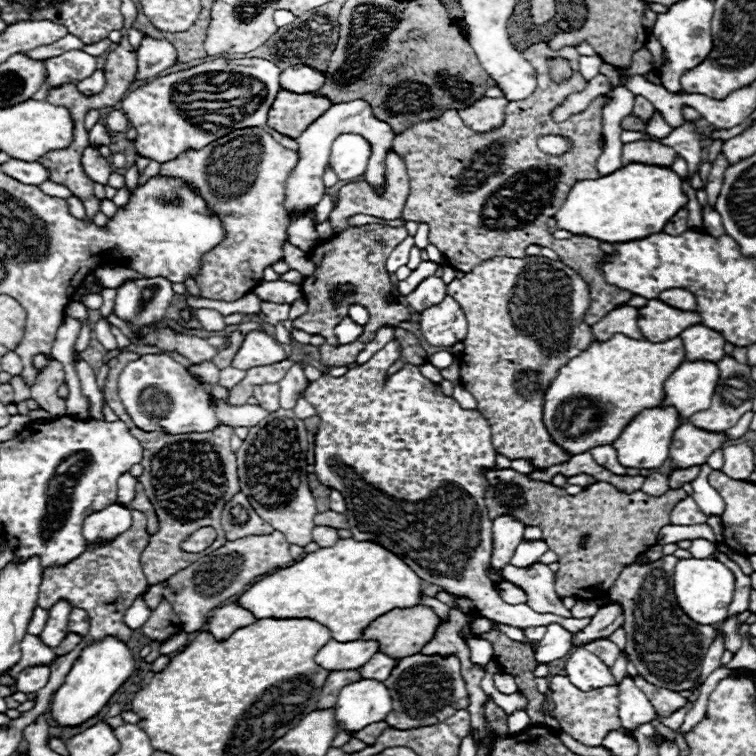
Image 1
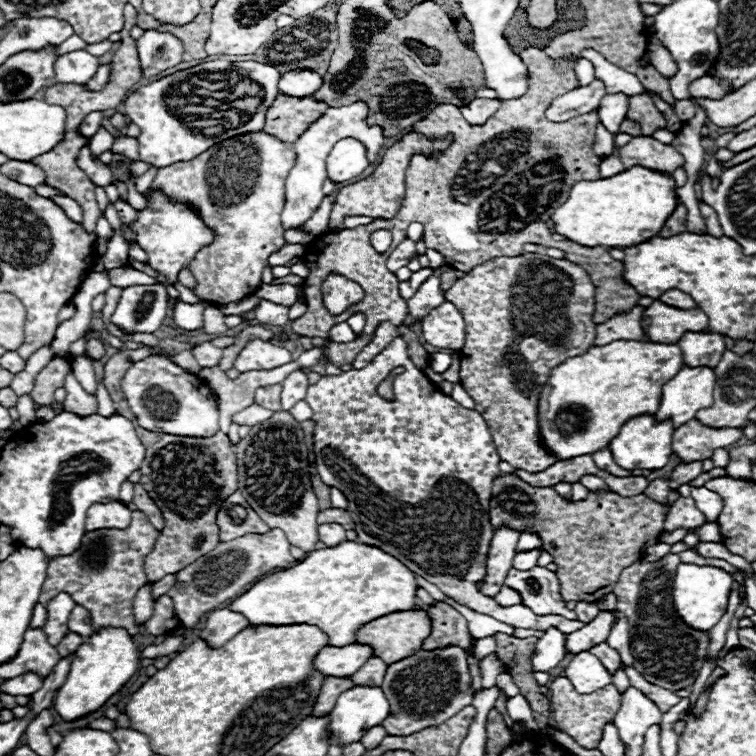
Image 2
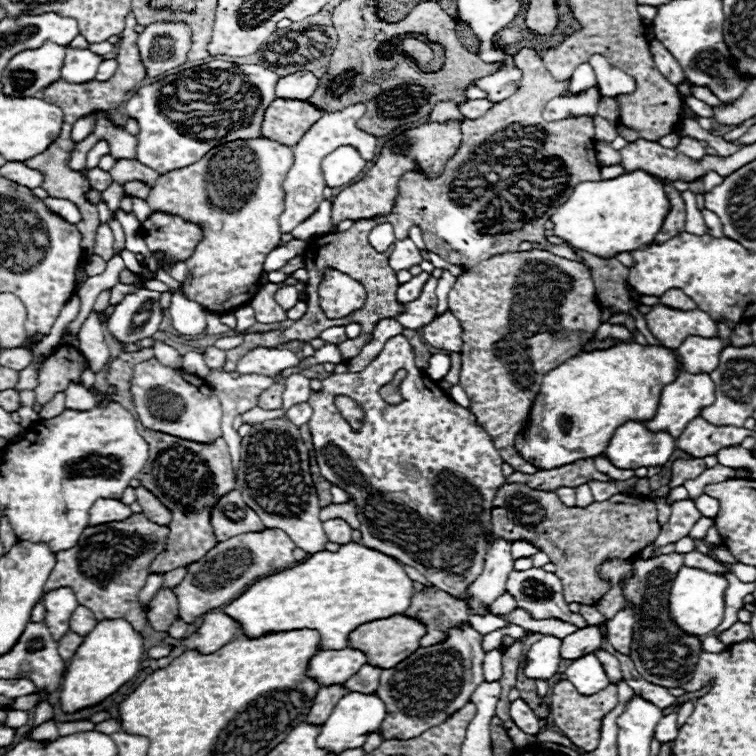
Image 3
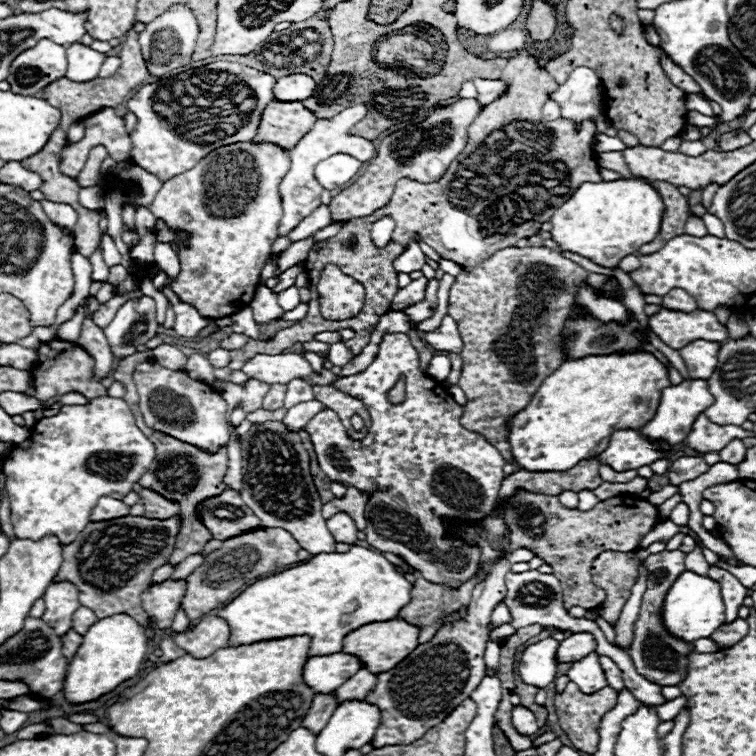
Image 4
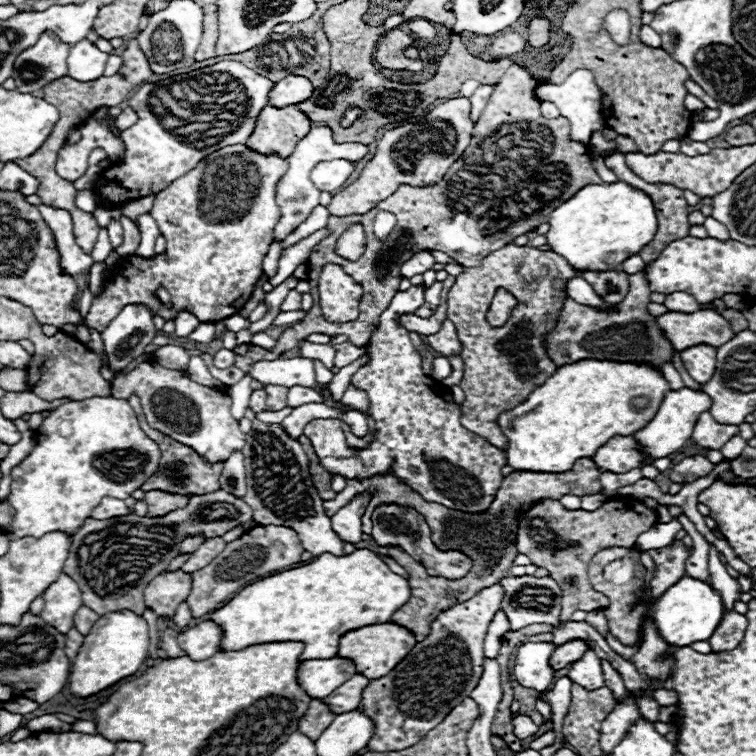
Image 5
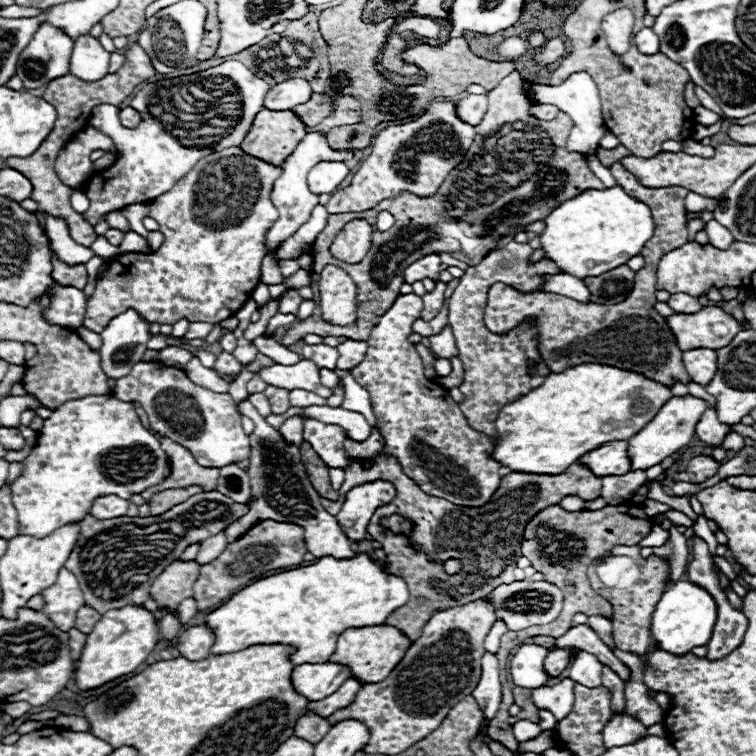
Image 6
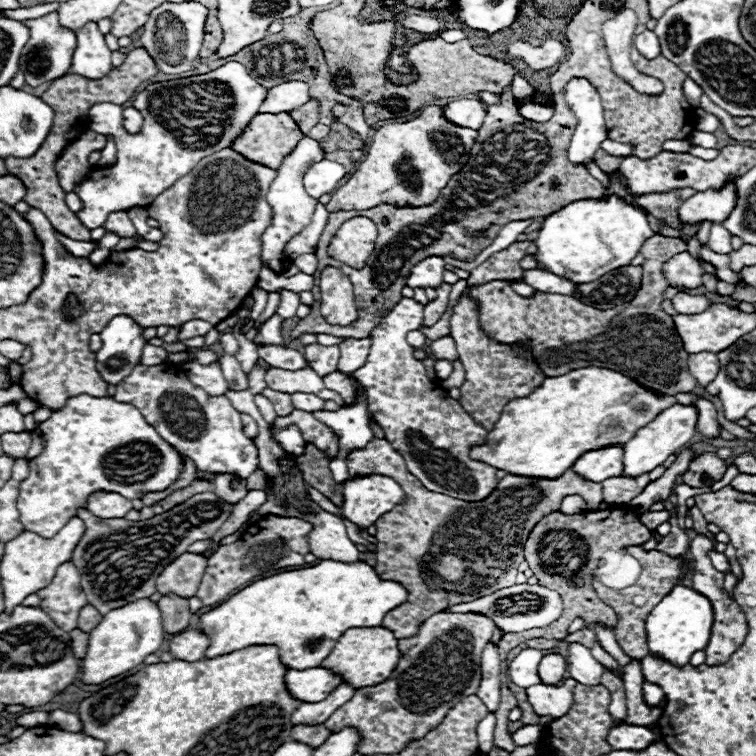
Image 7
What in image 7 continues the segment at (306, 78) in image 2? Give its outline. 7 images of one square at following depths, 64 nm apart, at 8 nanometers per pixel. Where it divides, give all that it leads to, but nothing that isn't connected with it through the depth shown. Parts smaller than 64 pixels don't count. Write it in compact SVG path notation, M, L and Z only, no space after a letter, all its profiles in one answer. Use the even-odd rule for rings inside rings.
M284 82L268 90L260 112L290 112L310 100L310 88L306 82Z

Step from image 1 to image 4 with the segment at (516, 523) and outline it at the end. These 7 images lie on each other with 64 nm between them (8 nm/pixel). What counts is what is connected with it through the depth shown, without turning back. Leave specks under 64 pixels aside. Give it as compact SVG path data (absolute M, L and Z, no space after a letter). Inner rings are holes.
M504 554L498 562L488 566L484 580L476 584L472 590L472 600L468 604L468 612L448 616L438 636L434 636L428 644L416 646L414 652L408 654L396 668L378 674L376 688L366 696L368 702L374 702L382 710L380 726L374 734L374 746L382 748L386 744L408 744L424 736L426 730L440 724L448 712L458 708L470 694L476 690L480 680L484 678L484 648L488 642L486 624L490 622L490 614L494 606L506 596L504 578L510 572L512 564ZM480 656L482 656L482 672L480 672Z

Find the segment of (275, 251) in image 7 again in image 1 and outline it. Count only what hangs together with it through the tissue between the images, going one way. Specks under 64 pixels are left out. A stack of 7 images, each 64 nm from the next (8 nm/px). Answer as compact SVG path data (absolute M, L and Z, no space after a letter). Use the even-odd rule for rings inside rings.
M366 100L340 102L340 104L332 104L296 140L298 146L300 146L300 152L298 152L300 158L298 158L298 164L296 164L292 176L288 178L288 184L286 184L286 208L288 208L290 214L302 212L302 210L306 210L310 206L316 206L320 202L320 198L326 194L324 192L326 188L324 188L324 182L322 182L324 166L328 164L332 142L336 140L336 136L340 136L344 132L356 132L356 134L364 136L372 144L372 156L369 158L364 179L378 194L384 192L384 186L386 186L386 170L384 170L384 166L386 166L386 154L392 150L392 140L396 138L396 134L394 134L394 130L386 122L374 118L372 108L370 108L370 104Z

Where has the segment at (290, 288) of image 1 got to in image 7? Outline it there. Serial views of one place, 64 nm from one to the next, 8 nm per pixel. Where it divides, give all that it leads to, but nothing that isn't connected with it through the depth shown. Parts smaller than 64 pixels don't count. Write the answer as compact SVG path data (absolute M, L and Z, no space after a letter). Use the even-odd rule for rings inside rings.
M280 290L280 304L276 308L276 314L284 318L294 318L296 310L300 306L300 296L292 290Z

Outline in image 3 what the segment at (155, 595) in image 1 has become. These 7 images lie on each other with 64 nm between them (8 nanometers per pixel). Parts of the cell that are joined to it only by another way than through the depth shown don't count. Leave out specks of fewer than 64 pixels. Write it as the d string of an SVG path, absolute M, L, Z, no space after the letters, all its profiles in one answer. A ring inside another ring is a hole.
M184 566L184 568L176 568L176 572L168 572L168 574L164 574L164 584L162 584L162 588L174 588L174 586L184 578L186 568L188 568L188 566Z

